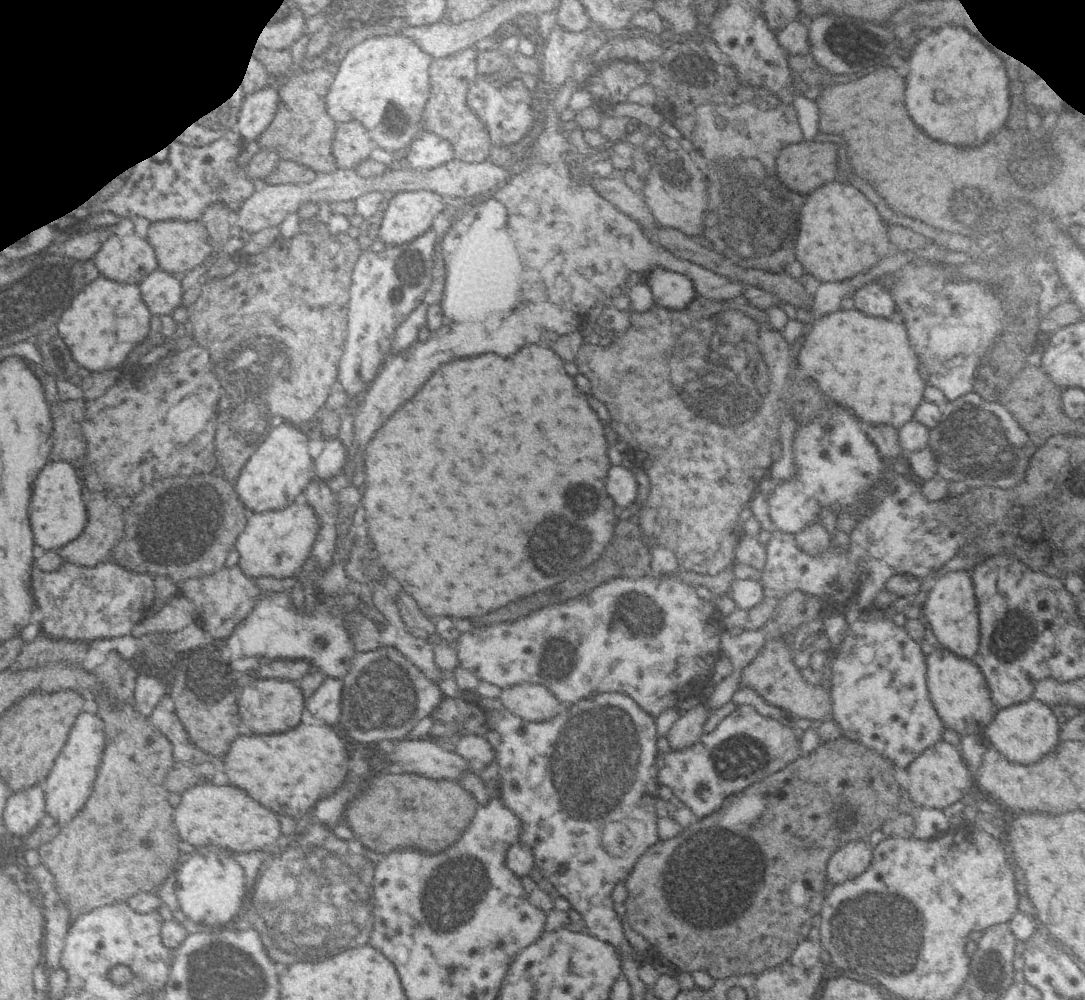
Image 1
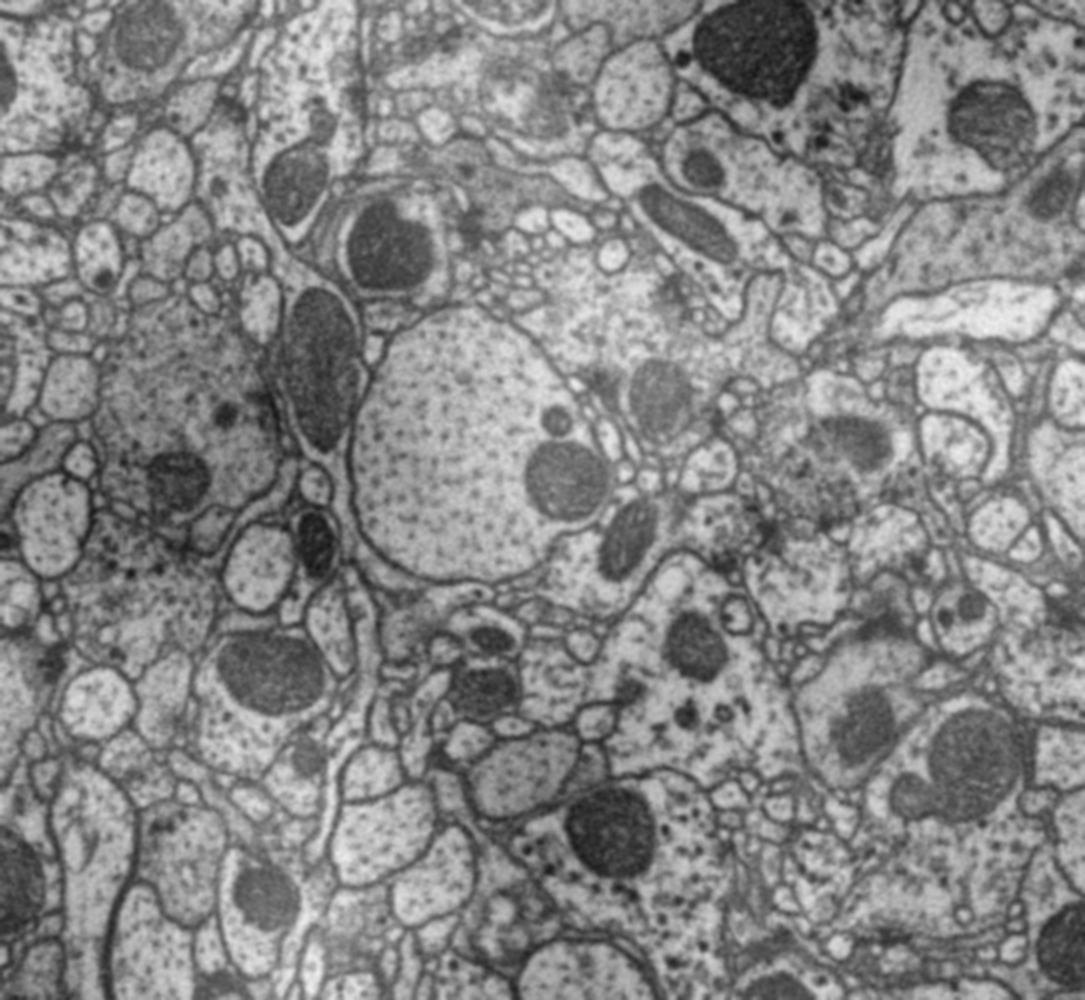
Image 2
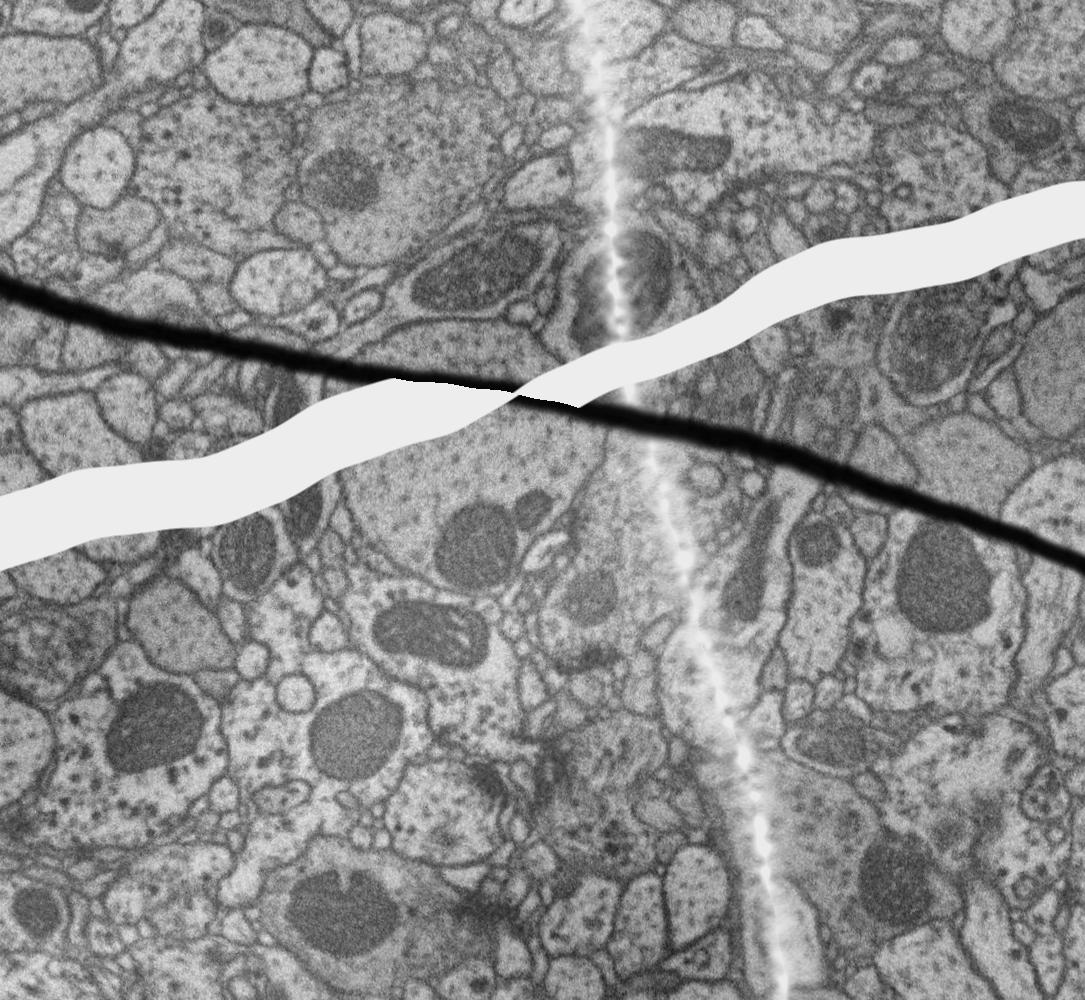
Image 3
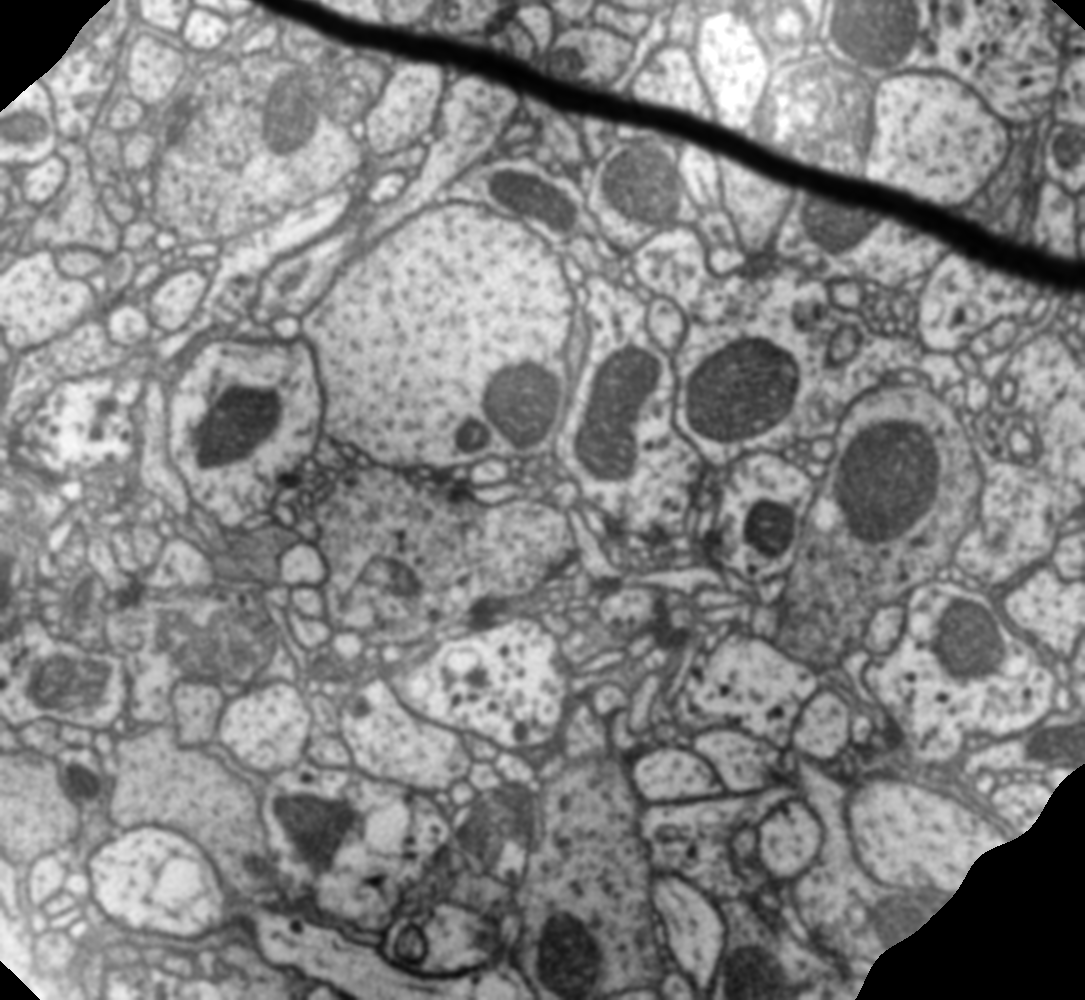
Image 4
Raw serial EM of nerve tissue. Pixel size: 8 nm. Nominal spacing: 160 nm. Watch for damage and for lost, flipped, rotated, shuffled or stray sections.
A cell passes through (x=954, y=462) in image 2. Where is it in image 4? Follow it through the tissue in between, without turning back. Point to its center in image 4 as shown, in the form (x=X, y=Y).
(x=743, y=763)

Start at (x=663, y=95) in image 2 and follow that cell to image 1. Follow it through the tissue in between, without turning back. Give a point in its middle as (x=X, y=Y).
(x=839, y=235)

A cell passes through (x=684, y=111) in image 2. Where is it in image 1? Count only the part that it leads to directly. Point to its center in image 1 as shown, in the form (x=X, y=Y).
(x=875, y=300)

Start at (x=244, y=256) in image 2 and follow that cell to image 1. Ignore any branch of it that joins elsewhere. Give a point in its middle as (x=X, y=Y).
(x=427, y=152)

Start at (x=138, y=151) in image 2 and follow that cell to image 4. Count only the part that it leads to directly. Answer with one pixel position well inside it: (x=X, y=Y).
(x=35, y=301)

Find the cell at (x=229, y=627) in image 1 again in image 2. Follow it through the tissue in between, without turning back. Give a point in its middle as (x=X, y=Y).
(x=253, y=690)

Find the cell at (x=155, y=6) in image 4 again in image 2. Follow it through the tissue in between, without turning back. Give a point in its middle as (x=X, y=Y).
(x=13, y=439)

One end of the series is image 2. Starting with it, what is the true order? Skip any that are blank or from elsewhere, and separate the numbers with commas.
2, 3, 4, 1

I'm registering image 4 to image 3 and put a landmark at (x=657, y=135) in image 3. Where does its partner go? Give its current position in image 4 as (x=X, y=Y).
(x=99, y=386)

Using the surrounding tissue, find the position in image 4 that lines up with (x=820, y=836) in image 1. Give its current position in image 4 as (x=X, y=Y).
(x=860, y=602)

